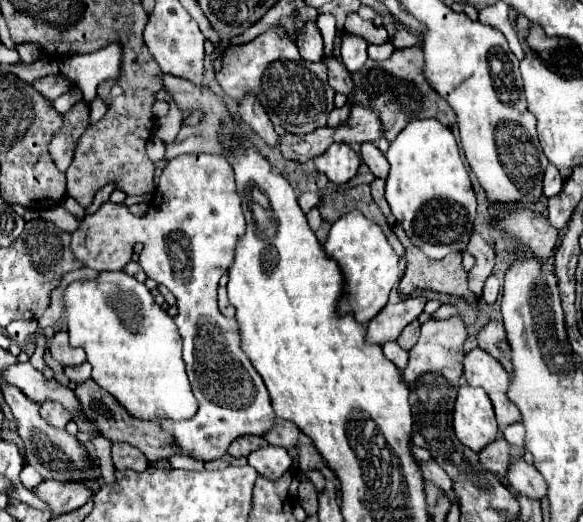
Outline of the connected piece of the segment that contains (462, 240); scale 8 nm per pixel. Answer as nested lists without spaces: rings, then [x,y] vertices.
[[[434,118],[414,120],[390,144],[386,160],[390,162],[386,200],[412,244],[430,258],[464,252],[474,232],[476,196],[450,128]]]

